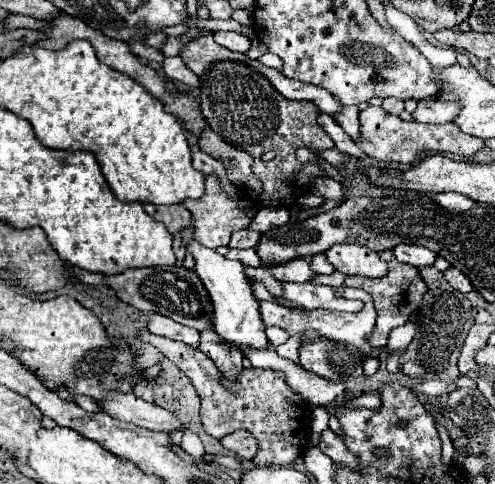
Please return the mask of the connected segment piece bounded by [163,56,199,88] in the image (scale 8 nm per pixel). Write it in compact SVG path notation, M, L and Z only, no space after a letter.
M167 56L163 62L163 70L165 70L167 78L171 78L171 80L179 80L179 82L193 86L193 88L199 86L199 78L195 76L195 72L185 68L185 62L181 56Z

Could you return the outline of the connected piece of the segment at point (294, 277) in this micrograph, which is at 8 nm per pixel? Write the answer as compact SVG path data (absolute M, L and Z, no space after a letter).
M303 258L293 260L293 262L285 262L283 266L271 266L269 272L281 282L309 282L315 276L311 264Z

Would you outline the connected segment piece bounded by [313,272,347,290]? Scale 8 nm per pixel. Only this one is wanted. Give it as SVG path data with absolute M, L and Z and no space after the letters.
M333 272L331 276L315 276L313 278L313 282L317 282L317 284L331 284L333 288L337 288L337 290L341 290L343 286L345 286L345 274L341 274L341 272Z

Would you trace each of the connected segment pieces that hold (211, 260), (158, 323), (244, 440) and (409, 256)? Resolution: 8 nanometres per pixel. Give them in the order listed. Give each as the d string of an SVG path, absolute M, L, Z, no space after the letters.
M191 240L187 244L187 252L193 254L195 258L195 272L201 278L201 282L205 284L211 300L213 300L213 308L215 308L215 316L213 316L213 326L215 332L223 338L229 340L235 346L251 346L251 348L267 348L269 342L265 338L265 324L261 320L259 314L259 302L253 296L251 284L243 274L243 264L239 260L229 260L225 256L221 256L217 250L209 250L205 246L201 246L197 240Z
M147 312L147 328L149 332L153 334L159 334L159 336L165 336L165 338L171 338L171 340L181 340L193 348L199 346L199 332L193 328L185 328L161 314L153 314L153 312Z
M235 430L233 434L221 438L221 444L245 460L253 460L257 454L257 440L249 430Z
M399 244L393 248L395 252L395 258L405 262L405 264L413 264L417 268L421 266L429 266L435 262L435 254L423 246L413 246L413 244Z

